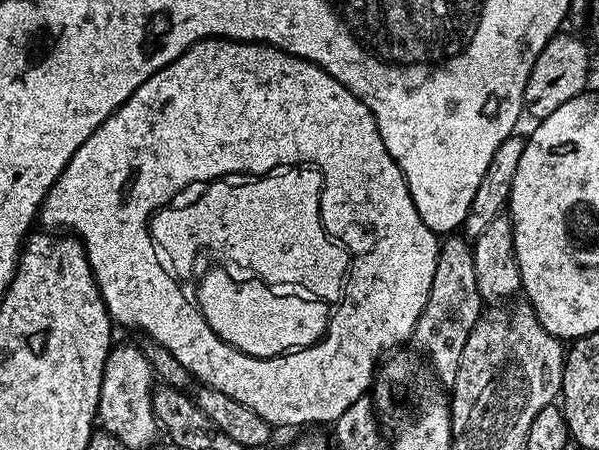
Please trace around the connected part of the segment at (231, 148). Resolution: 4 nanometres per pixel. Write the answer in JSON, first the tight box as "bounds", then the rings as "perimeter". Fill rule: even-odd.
{"bounds":[40,38,440,428],"perimeter":[[[206,38],[206,39],[205,39],[205,40],[204,40],[204,41],[202,41],[202,42],[197,42],[197,44],[196,44],[196,45],[194,45],[194,46],[189,46],[189,48],[188,48],[188,49],[187,49],[187,50],[185,50],[185,51],[184,51],[184,53],[182,53],[182,55],[181,55],[181,56],[179,56],[179,57],[178,57],[178,58],[177,58],[177,59],[176,59],[176,61],[174,61],[174,62],[173,62],[173,63],[172,63],[172,64],[168,64],[168,65],[167,65],[167,66],[165,66],[165,67],[164,67],[164,68],[160,68],[160,72],[156,72],[156,73],[155,73],[155,74],[153,74],[153,75],[152,75],[152,76],[148,76],[148,80],[144,80],[144,84],[140,84],[140,88],[136,88],[136,92],[132,92],[132,96],[128,96],[128,100],[127,100],[127,101],[126,101],[126,103],[125,103],[125,104],[123,104],[123,105],[122,105],[122,106],[119,106],[119,107],[118,107],[118,109],[117,109],[117,110],[115,110],[115,111],[114,111],[114,114],[113,114],[113,115],[112,115],[112,116],[108,116],[108,120],[104,120],[104,124],[100,124],[100,128],[96,128],[96,132],[92,132],[92,136],[88,136],[88,140],[84,140],[84,144],[80,144],[80,148],[76,148],[76,156],[72,156],[72,160],[68,160],[68,164],[67,164],[67,165],[66,165],[66,167],[65,167],[65,168],[64,168],[64,172],[60,172],[60,176],[59,176],[59,177],[58,177],[58,179],[57,179],[57,180],[56,180],[56,184],[52,184],[52,188],[51,188],[51,189],[50,189],[50,191],[49,191],[49,192],[48,192],[48,193],[47,193],[47,194],[46,194],[46,198],[45,198],[45,200],[43,200],[43,201],[42,201],[42,205],[41,205],[41,207],[40,207],[40,222],[43,222],[43,224],[44,224],[44,225],[46,225],[46,226],[43,226],[43,227],[45,227],[45,229],[46,229],[46,230],[47,230],[47,231],[50,231],[50,232],[62,232],[62,231],[66,231],[66,232],[69,232],[69,233],[70,233],[70,234],[71,234],[71,235],[74,235],[74,236],[77,236],[77,237],[79,237],[79,238],[81,238],[81,240],[82,240],[82,246],[83,246],[83,247],[84,247],[84,248],[85,248],[85,249],[86,249],[86,255],[87,255],[87,256],[88,256],[88,264],[89,264],[89,265],[90,265],[90,267],[91,267],[91,268],[92,268],[92,272],[93,272],[93,273],[94,273],[94,279],[95,279],[95,280],[96,280],[96,284],[97,284],[97,285],[98,285],[98,291],[99,291],[99,292],[100,292],[100,296],[101,296],[101,297],[102,297],[102,299],[103,299],[103,300],[104,300],[104,304],[105,304],[105,305],[106,305],[106,310],[107,310],[107,311],[108,311],[108,312],[109,312],[109,313],[110,313],[110,316],[111,316],[111,319],[113,319],[113,321],[114,321],[114,322],[115,322],[115,323],[117,323],[117,325],[118,325],[118,322],[119,322],[119,324],[120,324],[120,325],[122,325],[122,326],[134,326],[134,325],[138,325],[138,326],[139,326],[139,328],[140,328],[140,329],[142,329],[142,330],[143,330],[143,331],[142,331],[142,332],[141,332],[141,333],[142,333],[142,334],[143,334],[143,335],[145,335],[145,337],[148,337],[148,338],[151,338],[151,339],[152,339],[152,340],[156,340],[156,344],[162,344],[162,345],[163,345],[163,346],[164,346],[164,348],[168,348],[168,352],[172,352],[172,356],[176,356],[176,360],[180,360],[180,364],[181,364],[181,365],[182,365],[182,366],[183,366],[183,367],[184,367],[184,368],[188,368],[188,372],[189,372],[189,373],[190,373],[190,376],[191,376],[191,379],[194,379],[194,380],[197,380],[197,381],[198,381],[198,382],[199,382],[199,383],[201,383],[201,385],[204,385],[204,386],[211,386],[211,387],[212,387],[212,388],[216,388],[216,392],[224,392],[224,396],[232,396],[232,400],[240,400],[240,404],[244,404],[244,405],[245,405],[245,406],[247,406],[247,407],[248,407],[248,408],[252,408],[252,412],[256,412],[256,416],[260,416],[260,417],[261,417],[261,418],[263,418],[263,420],[265,420],[265,422],[268,422],[268,423],[270,423],[270,425],[271,425],[271,427],[274,427],[274,428],[278,428],[278,426],[306,426],[306,425],[308,425],[308,424],[309,424],[309,422],[327,422],[327,424],[333,424],[333,423],[335,423],[335,422],[337,422],[337,420],[338,420],[338,418],[339,418],[339,417],[340,417],[340,416],[344,416],[344,412],[348,412],[348,408],[352,408],[352,404],[356,404],[356,400],[360,400],[360,399],[361,399],[361,398],[364,398],[364,397],[367,397],[367,394],[368,394],[368,391],[369,391],[369,390],[370,390],[370,389],[371,389],[371,386],[372,386],[372,383],[373,383],[373,381],[374,381],[374,379],[375,379],[375,377],[376,377],[376,367],[377,367],[377,366],[378,366],[378,365],[379,365],[379,362],[380,362],[380,359],[381,359],[381,358],[382,358],[382,357],[383,357],[383,356],[386,356],[386,355],[389,355],[389,354],[390,354],[390,353],[391,353],[391,351],[393,351],[393,350],[394,350],[394,349],[395,349],[395,348],[398,348],[398,347],[401,347],[401,346],[398,346],[398,345],[400,345],[400,344],[401,344],[401,342],[406,342],[406,343],[409,343],[409,342],[410,342],[410,341],[411,341],[411,339],[413,339],[413,337],[414,337],[414,329],[415,329],[415,328],[416,328],[416,320],[420,320],[420,312],[424,312],[424,304],[428,304],[428,292],[432,292],[432,276],[436,276],[436,264],[437,264],[437,263],[438,263],[438,248],[439,248],[439,245],[440,245],[440,238],[439,238],[439,235],[436,235],[436,234],[433,234],[433,233],[432,233],[432,231],[431,231],[431,230],[430,230],[430,229],[429,229],[429,228],[428,228],[428,224],[424,224],[424,220],[420,220],[420,212],[416,212],[416,204],[412,204],[412,196],[411,196],[411,195],[410,195],[410,193],[409,193],[409,192],[408,192],[408,184],[407,184],[407,183],[406,183],[406,181],[405,181],[405,180],[404,180],[404,172],[400,172],[400,168],[399,168],[399,167],[398,167],[398,165],[397,165],[397,164],[396,164],[396,160],[392,160],[392,156],[388,156],[388,148],[384,148],[384,140],[382,140],[382,139],[381,139],[381,138],[380,138],[380,128],[376,128],[376,120],[375,120],[375,119],[374,119],[374,117],[373,117],[373,116],[372,116],[372,112],[371,112],[371,111],[370,111],[370,109],[369,109],[369,108],[368,108],[368,104],[364,104],[364,103],[363,103],[363,102],[362,102],[362,101],[360,101],[360,100],[359,100],[359,98],[357,98],[357,97],[356,97],[356,96],[352,96],[352,92],[348,92],[348,88],[344,88],[344,84],[340,84],[340,80],[336,80],[336,79],[335,79],[335,78],[333,78],[333,77],[332,77],[332,76],[328,76],[328,72],[324,72],[324,68],[320,68],[320,67],[319,67],[319,66],[318,66],[318,65],[316,65],[316,63],[314,63],[314,62],[309,62],[309,61],[308,61],[308,60],[304,60],[304,59],[303,59],[303,58],[301,58],[301,57],[300,57],[300,56],[296,56],[296,55],[295,55],[295,54],[289,54],[289,53],[288,53],[288,52],[284,52],[284,51],[283,51],[283,50],[277,50],[277,49],[276,49],[276,47],[275,47],[275,46],[267,46],[267,45],[265,45],[265,44],[263,44],[263,43],[261,43],[261,42],[240,42],[240,41],[237,41],[237,40],[235,40],[235,39],[233,39],[233,38]],[[294,170],[310,170],[310,174],[316,174],[316,173],[317,173],[317,172],[319,172],[319,171],[322,171],[322,175],[323,175],[323,177],[324,177],[324,198],[323,198],[323,196],[317,196],[317,194],[314,194],[314,206],[317,206],[317,205],[318,205],[318,204],[319,204],[319,203],[323,203],[323,200],[324,200],[324,225],[325,225],[325,227],[326,227],[326,232],[327,232],[327,234],[329,234],[329,235],[330,235],[330,237],[331,237],[331,238],[333,238],[333,239],[335,239],[335,240],[340,240],[340,242],[341,242],[341,245],[343,245],[343,246],[345,246],[345,247],[347,247],[347,248],[348,248],[348,281],[347,281],[347,283],[346,283],[346,285],[345,285],[345,287],[344,287],[344,293],[343,293],[343,295],[342,295],[342,297],[341,297],[341,299],[340,299],[340,301],[339,301],[339,302],[338,302],[338,303],[337,303],[337,306],[336,306],[336,309],[338,309],[338,311],[336,311],[336,312],[335,312],[335,314],[334,314],[334,315],[332,315],[332,316],[331,316],[331,318],[330,318],[330,310],[331,310],[331,307],[330,307],[330,306],[329,306],[329,305],[328,305],[328,303],[327,303],[327,302],[325,302],[325,300],[323,300],[323,299],[322,299],[322,298],[321,298],[321,297],[320,297],[320,296],[316,296],[316,292],[312,292],[312,288],[308,288],[308,284],[285,284],[285,283],[284,283],[284,282],[282,282],[282,278],[266,278],[266,274],[258,274],[258,270],[254,270],[254,266],[242,266],[242,262],[234,262],[234,258],[230,258],[230,254],[222,254],[222,250],[214,250],[214,246],[202,246],[202,250],[194,250],[194,253],[196,253],[196,255],[198,255],[198,257],[199,257],[199,258],[203,258],[203,259],[204,259],[204,260],[205,260],[205,261],[206,261],[206,260],[210,260],[210,261],[211,261],[211,262],[212,262],[212,263],[213,263],[213,264],[214,264],[214,265],[216,265],[216,266],[218,266],[218,265],[222,265],[222,266],[223,266],[223,267],[224,267],[224,270],[210,270],[210,271],[208,271],[208,272],[207,272],[207,274],[206,274],[206,275],[204,275],[204,276],[203,276],[203,278],[202,278],[202,279],[200,279],[200,280],[199,280],[199,282],[198,282],[198,306],[199,306],[199,308],[200,308],[200,309],[202,309],[202,314],[201,314],[201,312],[200,312],[200,311],[198,311],[198,310],[197,310],[197,308],[196,308],[196,307],[194,307],[194,306],[193,306],[193,304],[192,304],[192,303],[190,303],[190,302],[189,302],[189,300],[188,300],[188,299],[186,299],[186,294],[185,294],[185,292],[184,292],[184,291],[182,291],[182,290],[181,290],[181,288],[180,288],[180,287],[178,287],[178,282],[179,282],[179,279],[178,279],[178,278],[177,278],[177,277],[175,277],[175,275],[174,275],[174,274],[173,274],[173,273],[171,273],[171,271],[170,271],[170,270],[169,270],[169,269],[167,269],[167,267],[166,267],[166,266],[165,266],[165,265],[164,265],[164,262],[163,262],[163,259],[162,259],[162,258],[161,258],[161,257],[160,257],[160,251],[159,251],[159,249],[158,249],[158,247],[157,247],[157,246],[155,246],[155,245],[154,245],[154,241],[153,241],[153,240],[152,240],[152,236],[151,236],[151,235],[150,235],[150,219],[151,219],[151,218],[153,218],[153,217],[154,217],[154,212],[155,212],[155,210],[161,210],[161,209],[162,209],[162,207],[163,207],[163,206],[169,206],[169,205],[171,205],[171,203],[173,203],[173,202],[174,202],[174,201],[175,201],[175,199],[177,199],[177,198],[174,198],[174,197],[176,197],[176,196],[177,196],[177,194],[178,194],[178,193],[180,193],[180,192],[181,192],[181,190],[182,190],[182,189],[184,189],[184,188],[185,188],[185,186],[186,186],[186,185],[190,185],[190,186],[189,186],[189,188],[188,188],[188,190],[186,190],[186,191],[184,191],[184,192],[183,192],[183,194],[182,194],[182,196],[181,196],[181,198],[178,198],[178,199],[177,199],[177,202],[176,202],[176,206],[177,206],[177,207],[178,207],[178,209],[180,209],[180,210],[190,210],[190,206],[194,206],[194,202],[202,202],[202,198],[206,198],[206,194],[210,194],[210,190],[214,190],[214,186],[222,186],[222,182],[226,182],[226,186],[254,186],[254,182],[266,182],[266,178],[282,178],[282,174],[294,174]]]}

